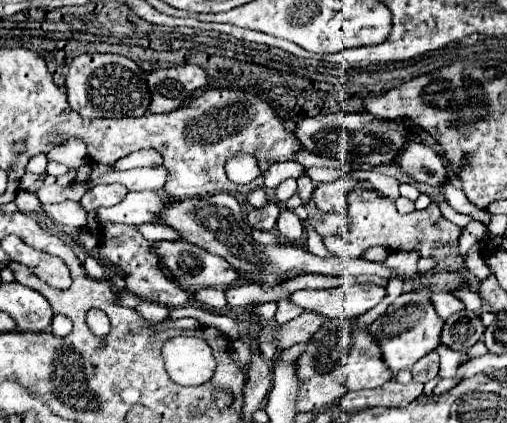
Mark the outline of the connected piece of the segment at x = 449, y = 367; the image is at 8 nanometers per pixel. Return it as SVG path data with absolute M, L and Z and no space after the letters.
M438 346L436 350L440 354L440 372L438 372L438 376L440 378L454 378L456 368L464 362L464 352L452 352L450 348L444 348L444 346Z

